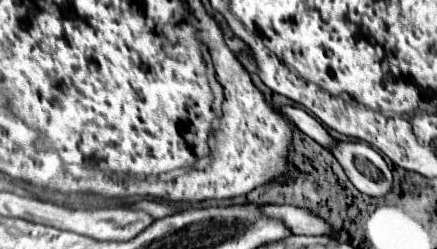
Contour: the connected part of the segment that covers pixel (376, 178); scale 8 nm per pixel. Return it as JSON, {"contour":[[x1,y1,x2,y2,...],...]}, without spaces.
{"contour":[[338,142,338,146,330,152,362,194,382,198,390,192,392,170,372,146,364,142]]}

